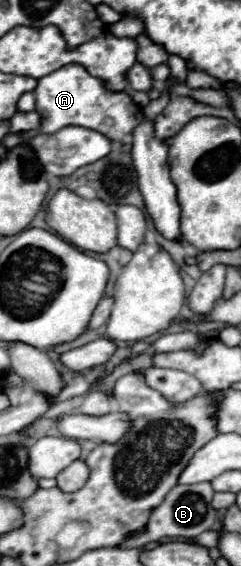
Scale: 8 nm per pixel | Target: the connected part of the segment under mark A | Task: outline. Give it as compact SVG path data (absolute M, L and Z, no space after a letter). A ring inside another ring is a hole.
M68 65L52 75L44 75L38 79L36 95L36 111L42 115L42 133L56 133L68 125L80 125L102 135L108 135L112 141L122 141L132 133L132 127L144 119L142 107L138 107L126 93L112 93L100 83L100 79L92 77L80 65Z

